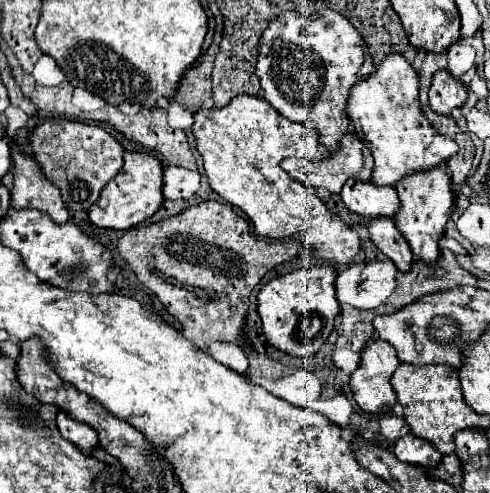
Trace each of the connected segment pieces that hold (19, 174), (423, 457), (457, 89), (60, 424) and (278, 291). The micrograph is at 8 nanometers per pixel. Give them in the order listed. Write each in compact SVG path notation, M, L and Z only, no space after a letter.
M12 143L12 203L16 209L40 209L48 213L56 223L68 221L68 211L54 183L46 179L34 155L28 155Z
M412 433L400 437L394 443L394 453L400 461L410 463L410 465L420 465L420 467L434 467L438 465L438 461L442 459L442 455L434 449L434 445L430 445L428 441L414 437Z
M436 71L430 85L430 107L440 115L450 115L452 109L462 107L468 91L462 81L454 79L448 71Z
M66 413L57 414L56 424L62 437L74 443L78 449L94 449L98 445L98 433L90 425L82 425Z
M314 265L268 281L258 293L258 315L268 343L294 357L314 357L332 333L334 319L340 313L334 281L336 269L332 265Z

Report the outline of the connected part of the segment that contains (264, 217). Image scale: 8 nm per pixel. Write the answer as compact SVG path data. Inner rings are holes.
M234 97L230 105L222 109L200 109L194 113L194 125L192 125L194 137L196 137L196 149L204 159L204 169L210 179L210 187L230 205L242 209L252 225L254 233L258 237L268 239L294 239L304 237L306 245L310 245L314 251L328 255L330 263L344 265L354 259L354 255L360 251L360 237L356 231L352 231L338 215L330 213L322 199L316 195L312 187L306 187L298 181L294 181L288 173L282 171L280 163L286 157L298 157L306 161L322 161L326 159L328 151L320 147L318 133L302 123L292 123L278 115L278 111L272 109L272 105L260 97Z

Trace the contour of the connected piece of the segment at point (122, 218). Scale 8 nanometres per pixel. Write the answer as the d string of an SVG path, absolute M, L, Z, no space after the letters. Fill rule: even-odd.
M126 151L122 155L122 159L124 159L122 171L118 173L118 177L110 179L110 183L102 189L98 201L88 211L88 219L96 227L126 231L126 229L146 221L148 217L152 217L164 203L164 197L162 197L162 173L164 173L162 163L150 153Z

